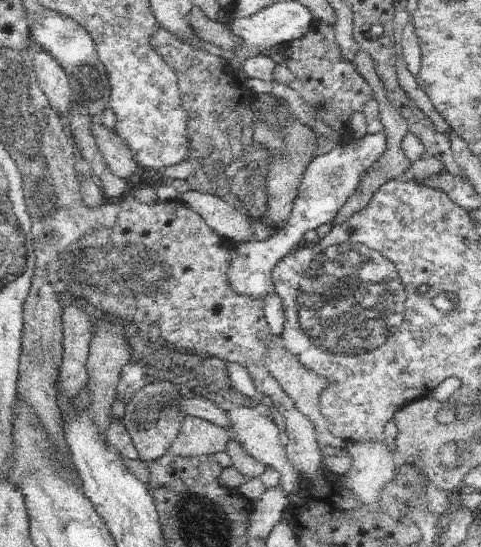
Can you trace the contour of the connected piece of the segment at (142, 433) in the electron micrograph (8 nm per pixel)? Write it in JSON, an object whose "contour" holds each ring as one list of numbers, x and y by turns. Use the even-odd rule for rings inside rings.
{"contour":[[162,376,156,382,139,389,126,404,122,423,138,450,139,458,145,462,162,457,180,432,183,419,180,399,183,397,176,383,177,379,174,377]]}

